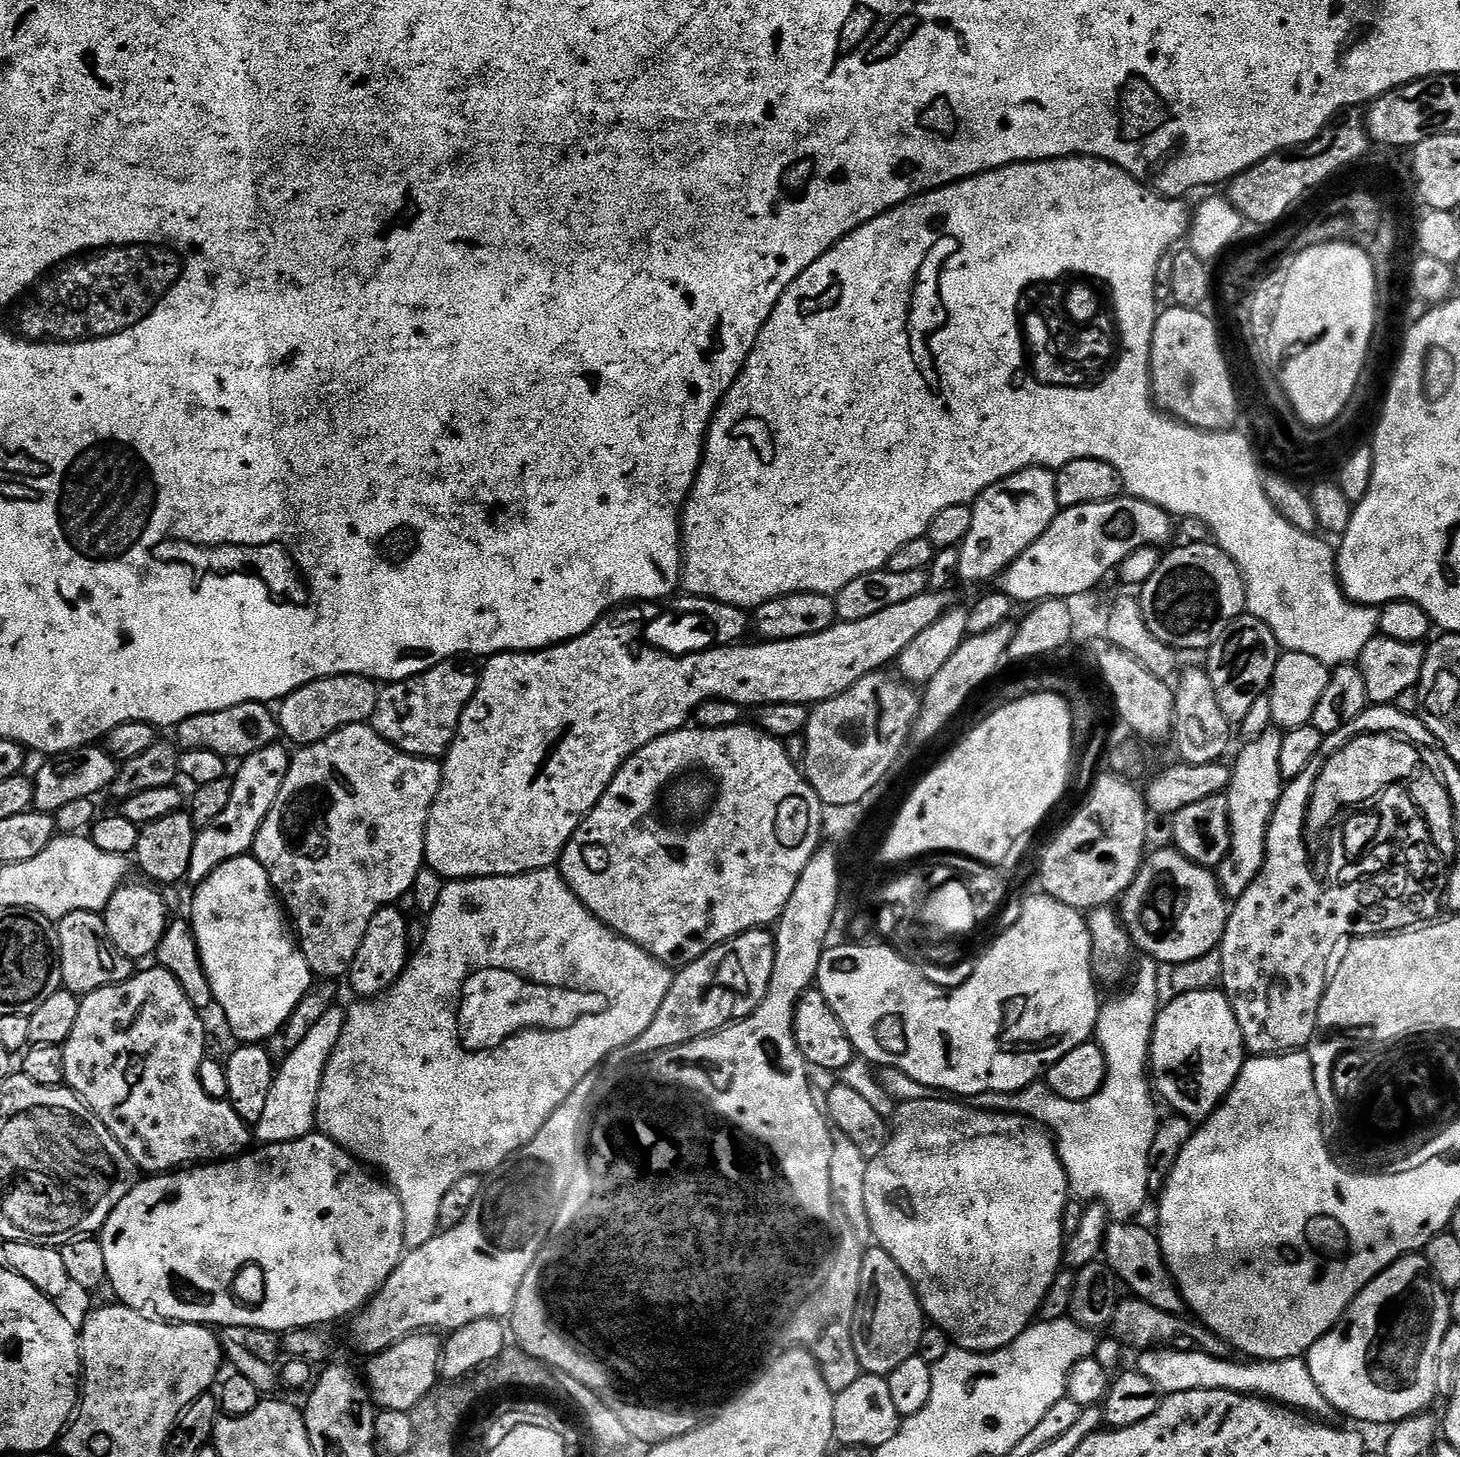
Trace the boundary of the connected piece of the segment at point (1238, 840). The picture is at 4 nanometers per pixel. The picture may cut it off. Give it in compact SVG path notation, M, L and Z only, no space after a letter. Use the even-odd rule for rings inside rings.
M1273 726L1258 738L1248 740L1245 748L1236 756L1236 764L1231 765L1232 777L1228 783L1227 797L1230 806L1230 850L1220 867L1215 869L1220 889L1229 901L1234 902L1258 878L1266 856L1266 834L1270 818L1278 806L1280 796L1284 793L1285 778L1280 769L1282 742L1285 733Z

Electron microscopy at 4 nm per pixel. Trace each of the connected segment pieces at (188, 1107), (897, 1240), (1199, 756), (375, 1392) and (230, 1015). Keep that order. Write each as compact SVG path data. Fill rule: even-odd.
M151 966L145 972L137 971L129 980L124 980L121 984L111 984L105 988L99 988L87 993L80 1001L78 1018L74 1022L74 1030L70 1030L70 1038L63 1044L64 1057L66 1058L66 1074L64 1084L71 1088L84 1105L92 1111L96 1117L110 1130L110 1134L120 1143L124 1153L130 1157L133 1165L144 1174L167 1174L173 1170L183 1169L185 1166L196 1166L201 1162L219 1162L237 1156L243 1156L249 1151L253 1143L254 1136L251 1131L246 1130L245 1122L238 1118L231 1104L227 1100L215 1100L202 1090L198 1082L198 1070L202 1062L206 1059L204 1052L204 1020L198 1009L182 994L182 986L178 986L178 981L174 979L174 974L170 974L165 968Z
M948 1098L900 1104L894 1113L894 1119L896 1124L894 1120L886 1150L882 1150L878 1158L867 1161L866 1212L869 1214L875 1243L882 1250L886 1250L886 1254L890 1254L890 1258L894 1258L898 1266L902 1266L902 1274L910 1278L917 1296L920 1297L925 1317L935 1327L942 1329L952 1339L953 1345L962 1347L968 1352L982 1353L996 1352L1000 1348L1005 1348L1033 1323L1054 1278L1062 1271L1066 1243L1064 1212L1070 1203L1070 1183L1068 1171L1060 1160L1053 1137L1025 1117L1011 1112L982 1112L979 1108L969 1108L967 1103L953 1102Z
M1203 667L1188 668L1179 673L1180 681L1174 684L1174 741L1176 752L1185 764L1215 764L1225 759L1228 743L1234 736L1233 725L1222 714L1222 706L1218 706L1218 694L1214 694L1214 685L1210 683L1207 671Z
M413 1334L392 1343L383 1352L377 1352L368 1364L366 1384L370 1395L381 1409L389 1408L411 1413L417 1402L438 1384L440 1371L441 1341L432 1334Z
M249 854L222 862L200 884L192 896L190 923L198 942L198 954L210 978L210 990L215 1007L220 1007L228 1028L240 1044L264 1044L279 1033L294 1014L294 1006L311 990L314 974L302 954L293 929L286 923L286 913L272 890L266 870L256 857Z

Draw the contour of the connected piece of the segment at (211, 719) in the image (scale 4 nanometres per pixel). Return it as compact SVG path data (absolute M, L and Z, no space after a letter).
M239 704L210 714L194 714L175 725L175 739L181 749L210 750L225 758L243 758L273 743L278 736L278 720L268 704Z

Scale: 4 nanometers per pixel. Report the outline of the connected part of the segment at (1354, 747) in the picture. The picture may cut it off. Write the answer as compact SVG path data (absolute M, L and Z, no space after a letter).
M1370 734L1369 736L1359 736L1354 738L1338 754L1334 754L1326 762L1322 774L1318 774L1318 782L1312 791L1312 801L1308 807L1307 831L1323 833L1327 829L1328 823L1333 813L1337 813L1336 808L1345 801L1359 799L1363 802L1364 797L1373 795L1377 788L1386 789L1401 782L1409 782L1420 772L1421 749L1415 744L1410 744L1406 740L1401 740L1398 736L1387 736L1386 734Z

